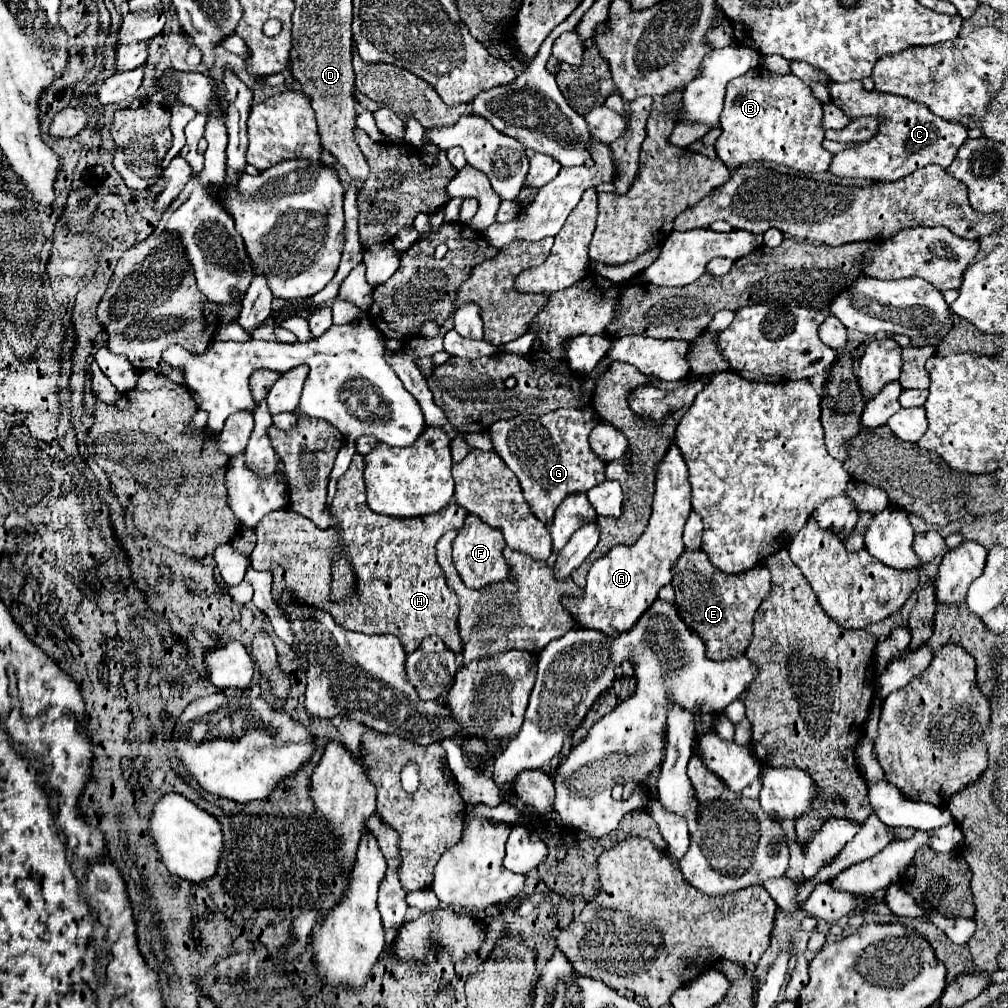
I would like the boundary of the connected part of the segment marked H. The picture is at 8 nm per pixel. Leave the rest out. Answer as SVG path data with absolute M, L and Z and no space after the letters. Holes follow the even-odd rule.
M354 454L348 472L338 480L332 504L334 516L340 520L338 530L318 530L312 522L292 510L266 514L254 528L256 548L250 556L252 566L272 573L272 598L275 602L283 592L290 592L298 602L334 616L346 630L398 636L406 652L414 652L424 638L436 634L454 654L460 654L462 638L458 636L458 598L446 586L442 568L438 568L436 542L444 532L462 528L468 512L452 498L450 504L434 516L380 516L366 504L362 470L364 456ZM338 550L348 552L358 578L358 596L346 604L334 604L328 598L332 584L330 558Z

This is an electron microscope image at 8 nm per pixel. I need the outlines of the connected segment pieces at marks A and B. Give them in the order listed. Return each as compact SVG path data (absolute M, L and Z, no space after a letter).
M672 442L664 458L656 464L652 516L644 534L636 544L614 546L604 558L592 564L582 600L564 600L566 608L580 626L602 630L608 636L618 636L620 632L628 632L638 622L642 612L646 612L646 608L650 608L650 604L656 600L658 590L672 580L672 564L684 552L682 528L690 510L688 468L680 448Z
M756 66L744 76L734 78L728 84L724 110L720 116L720 128L722 134L720 140L716 142L716 154L730 170L754 162L776 162L800 172L826 172L830 168L830 160L834 158L834 154L830 154L822 146L824 142L822 104L812 96L810 88L794 74L772 74L766 72L766 68Z

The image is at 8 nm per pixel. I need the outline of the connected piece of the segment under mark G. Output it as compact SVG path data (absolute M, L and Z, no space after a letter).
M560 408L544 416L522 414L510 420L500 420L490 428L496 454L518 476L532 514L546 526L554 520L554 512L566 496L586 492L606 480L606 462L594 456L588 444L588 434L596 424L598 416L592 412L592 408Z

